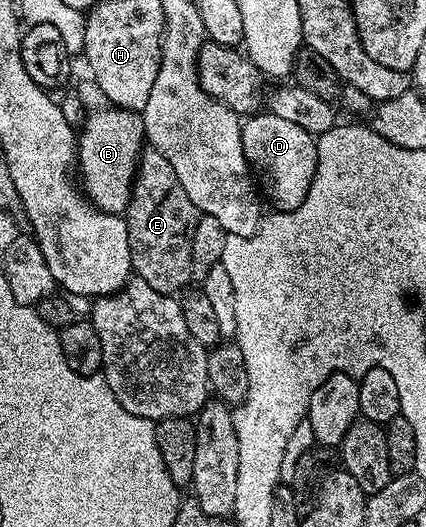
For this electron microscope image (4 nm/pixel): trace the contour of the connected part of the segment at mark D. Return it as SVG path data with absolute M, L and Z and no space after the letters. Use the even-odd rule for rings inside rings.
M268 110L263 111L263 116L258 115L251 115L242 126L246 161L256 173L265 199L269 203L271 200L277 211L291 212L300 206L300 202L304 202L308 186L312 186L318 161L317 139L312 138L304 126L296 126L296 122L287 122Z

